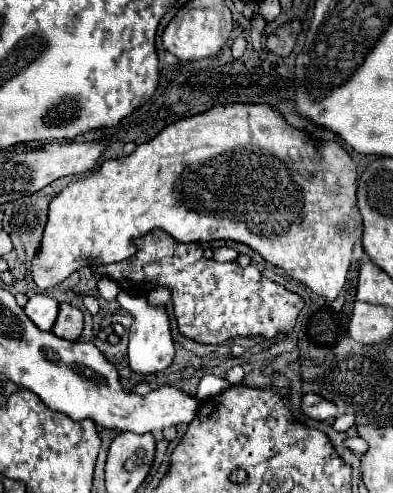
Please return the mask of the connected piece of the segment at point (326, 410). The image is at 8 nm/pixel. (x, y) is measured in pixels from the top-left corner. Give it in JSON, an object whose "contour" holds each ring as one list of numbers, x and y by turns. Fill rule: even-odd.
{"contour":[[305,394,303,396,303,404,301,404,303,412,315,420,331,420,337,416,337,406,329,404,329,400,321,398,321,396,313,396,313,394]]}

